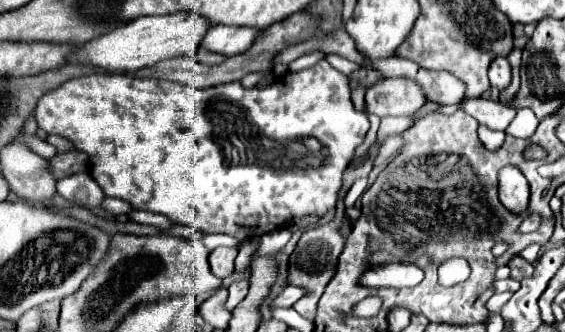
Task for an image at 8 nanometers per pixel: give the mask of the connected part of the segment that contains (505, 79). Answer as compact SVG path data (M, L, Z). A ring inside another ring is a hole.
M496 57L490 63L488 77L490 77L490 85L502 91L510 83L510 63L508 63L508 59L506 57Z

